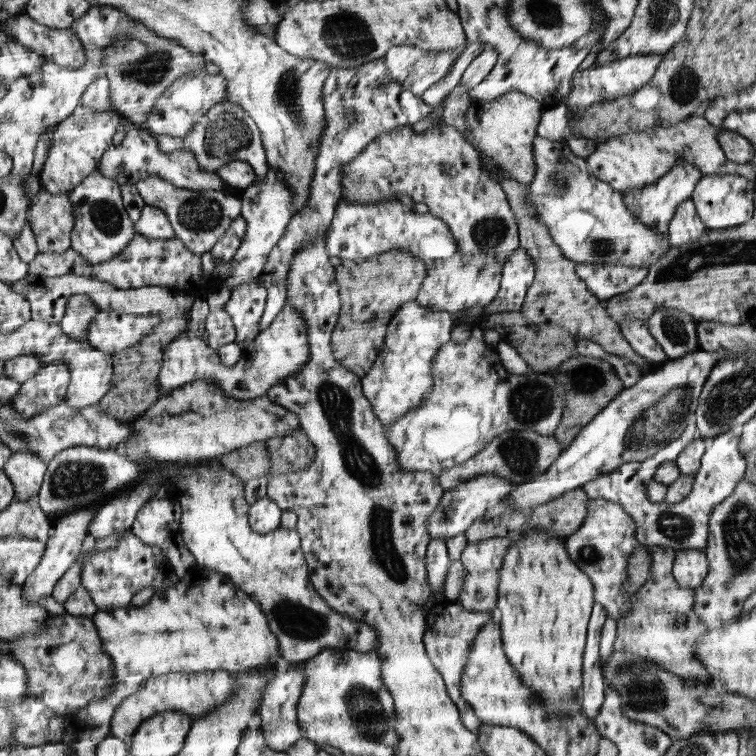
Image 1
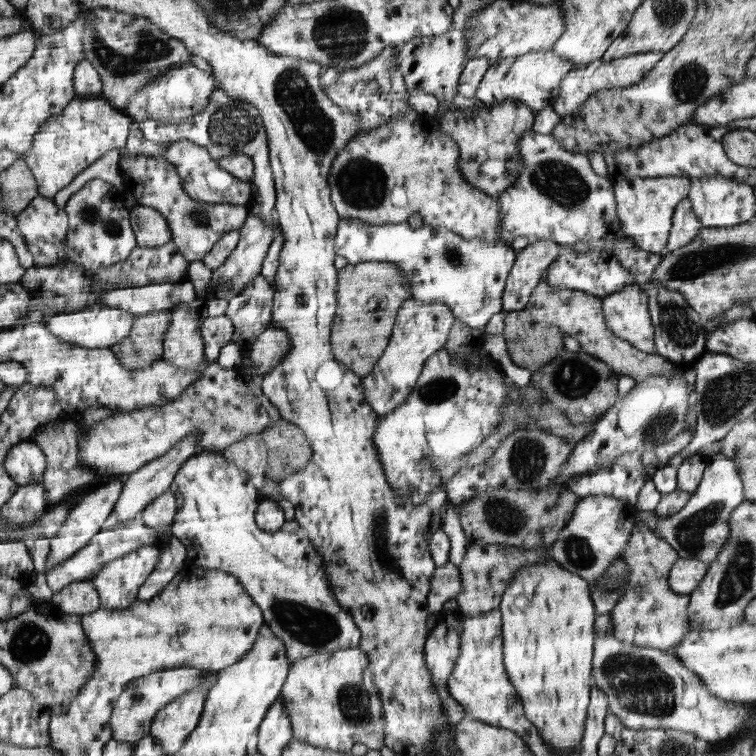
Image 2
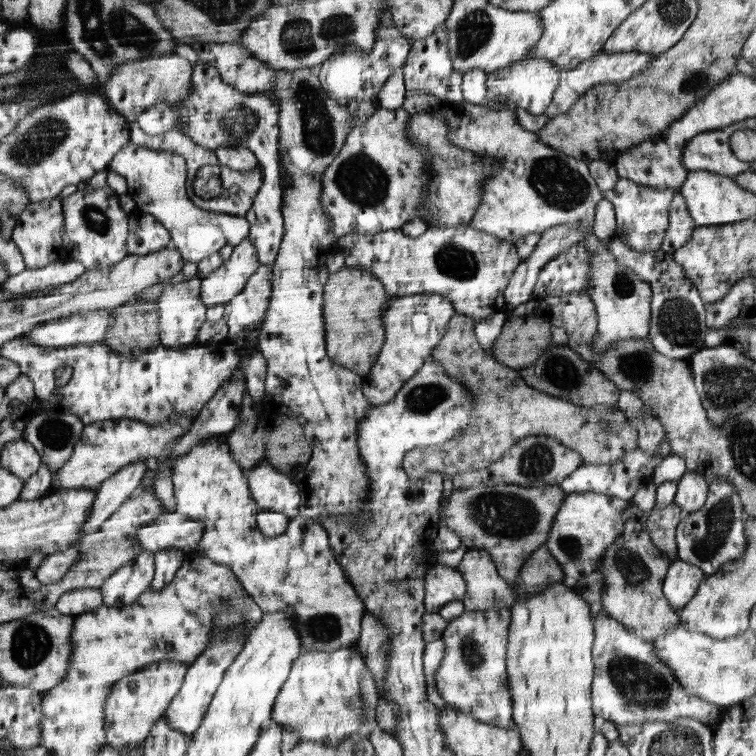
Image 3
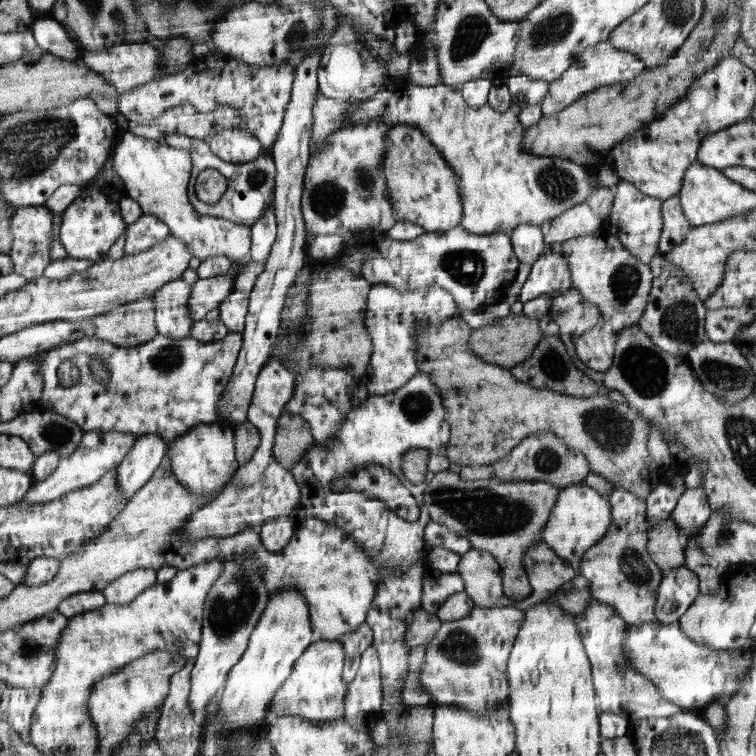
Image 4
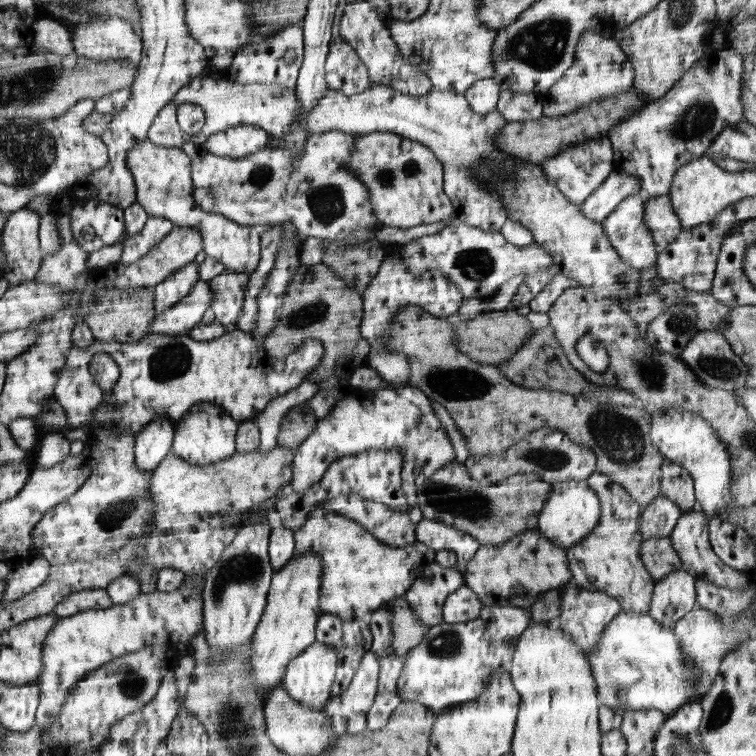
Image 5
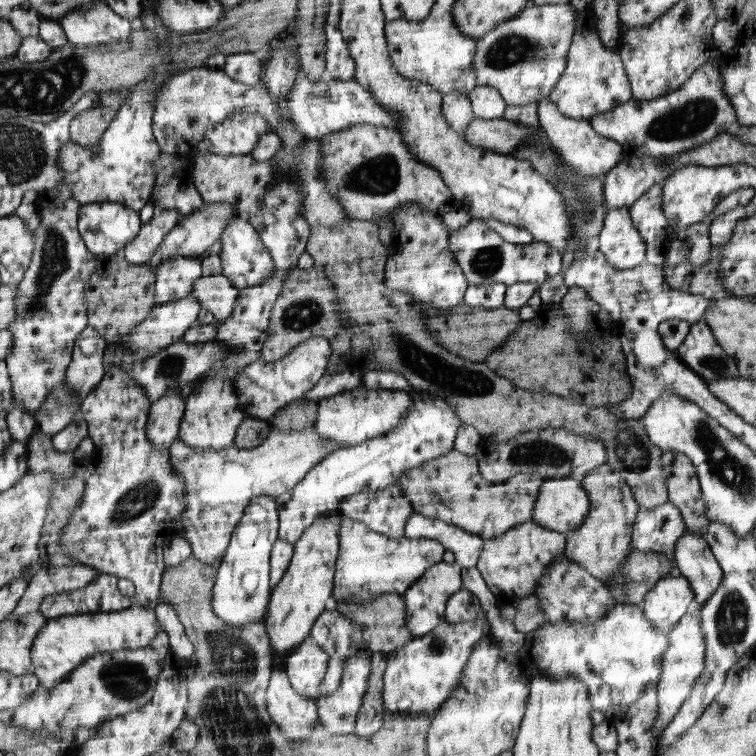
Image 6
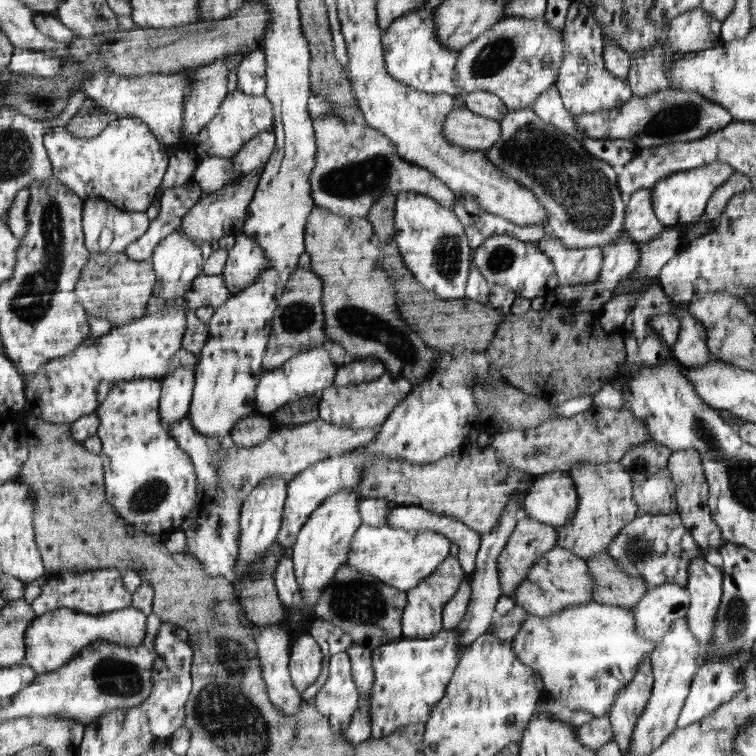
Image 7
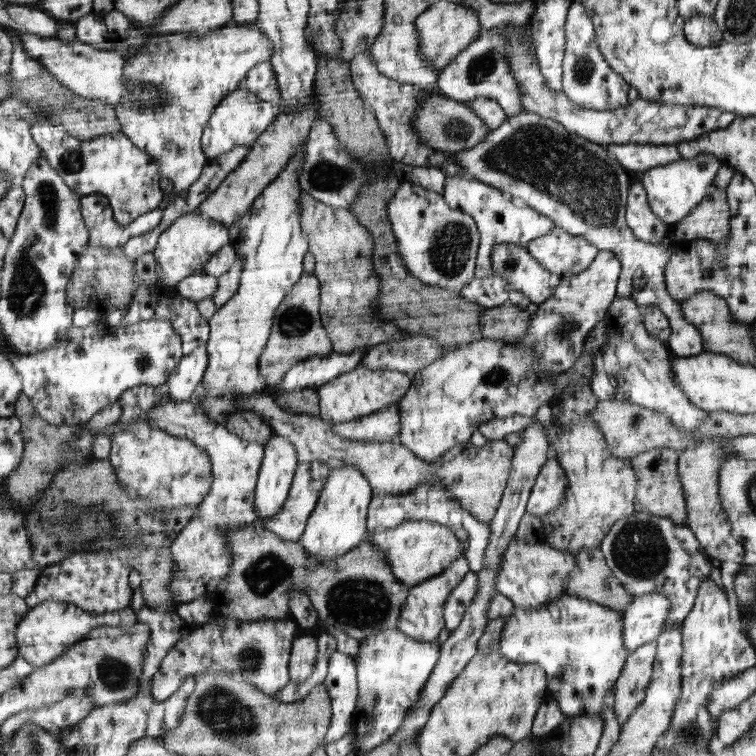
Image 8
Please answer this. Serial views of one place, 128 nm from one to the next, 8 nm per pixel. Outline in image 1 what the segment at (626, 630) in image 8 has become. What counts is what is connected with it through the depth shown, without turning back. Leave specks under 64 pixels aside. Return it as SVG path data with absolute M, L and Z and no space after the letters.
M683 550L675 553L672 578L684 589L695 589L709 572L709 560L701 550Z

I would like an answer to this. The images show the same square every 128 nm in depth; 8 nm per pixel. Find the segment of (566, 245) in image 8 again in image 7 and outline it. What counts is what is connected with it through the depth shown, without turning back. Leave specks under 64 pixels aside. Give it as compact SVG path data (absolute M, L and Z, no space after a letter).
M546 233L537 244L551 258L560 286L594 282L598 278L602 261L602 253L598 247L569 250L556 236Z

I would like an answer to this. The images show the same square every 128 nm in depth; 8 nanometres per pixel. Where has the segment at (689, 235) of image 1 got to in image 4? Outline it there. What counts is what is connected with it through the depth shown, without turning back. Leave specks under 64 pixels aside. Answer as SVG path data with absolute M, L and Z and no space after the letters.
M676 196L662 201L662 232L658 240L658 252L664 254L682 244L684 237L691 229L690 222L683 214L679 199Z

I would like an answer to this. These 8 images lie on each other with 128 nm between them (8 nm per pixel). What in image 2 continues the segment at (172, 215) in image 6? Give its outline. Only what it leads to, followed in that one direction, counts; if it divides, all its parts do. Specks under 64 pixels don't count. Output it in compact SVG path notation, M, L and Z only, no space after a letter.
M135 206L130 210L129 222L137 246L161 246L172 239L166 219L151 207Z

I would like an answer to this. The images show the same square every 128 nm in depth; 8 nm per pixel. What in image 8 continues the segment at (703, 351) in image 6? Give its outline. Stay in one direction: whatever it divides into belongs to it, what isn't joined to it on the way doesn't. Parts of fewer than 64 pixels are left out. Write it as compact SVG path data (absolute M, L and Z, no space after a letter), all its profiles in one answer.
M531 112L518 113L507 117L495 131L482 138L475 146L465 150L451 152L454 161L462 168L462 172L473 180L494 187L506 194L511 200L528 206L539 214L550 218L554 226L564 230L571 236L580 236L599 251L611 251L621 262L621 273L618 278L617 293L619 298L630 298L638 307L639 314L648 306L657 307L667 318L670 328L669 339L665 345L674 356L693 357L703 352L702 336L698 328L687 322L678 301L667 294L665 287L665 268L672 254L671 240L663 238L654 243L643 242L634 237L630 227L623 222L625 196L629 189L629 178L624 168L611 158L601 145L593 143L579 135L570 134L565 127L549 118L539 118Z

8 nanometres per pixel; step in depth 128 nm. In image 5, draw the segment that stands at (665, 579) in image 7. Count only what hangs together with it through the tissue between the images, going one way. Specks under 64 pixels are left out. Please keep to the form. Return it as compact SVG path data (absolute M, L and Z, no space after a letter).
M662 494L642 509L638 530L643 541L649 538L667 538L675 528L675 521L681 514L680 508Z

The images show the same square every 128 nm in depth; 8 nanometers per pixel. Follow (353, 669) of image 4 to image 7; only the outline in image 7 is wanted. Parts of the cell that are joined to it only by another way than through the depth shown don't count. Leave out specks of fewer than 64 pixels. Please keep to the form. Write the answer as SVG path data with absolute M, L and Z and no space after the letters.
M314 617L309 621L309 628L306 632L313 637L313 640L318 644L320 651L322 652L321 669L319 670L319 676L313 681L313 685L308 686L305 690L301 691L304 702L313 700L317 691L325 683L328 674L328 663L330 656L337 654L337 652L343 652L347 650L353 642L353 639L348 633L343 632L337 626L332 625L326 620Z

